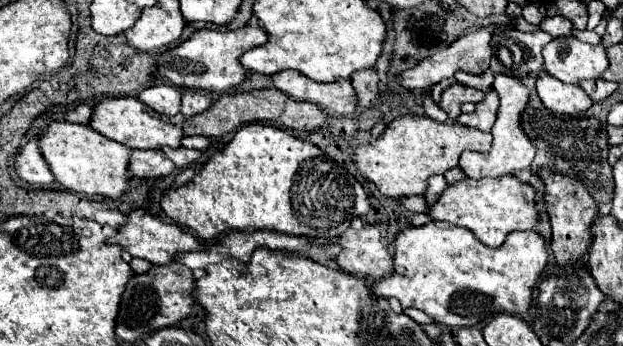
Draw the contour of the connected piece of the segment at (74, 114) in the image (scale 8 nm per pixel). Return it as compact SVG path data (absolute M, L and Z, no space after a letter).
M81 103L75 111L69 111L65 115L65 119L67 121L73 121L73 123L79 123L79 125L89 125L91 115L93 115L93 107L87 105L87 103Z

